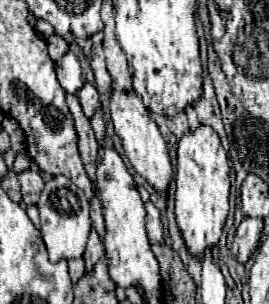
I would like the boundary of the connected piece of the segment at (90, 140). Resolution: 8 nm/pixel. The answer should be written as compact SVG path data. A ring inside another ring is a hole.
M66 93L66 103L70 107L70 113L74 117L74 123L76 123L76 133L78 133L78 149L80 149L80 155L82 155L82 161L84 161L84 167L86 167L86 173L88 177L94 181L96 179L96 153L98 153L98 141L96 141L96 135L90 127L90 121L86 119L80 103L78 103L78 95L74 93Z

